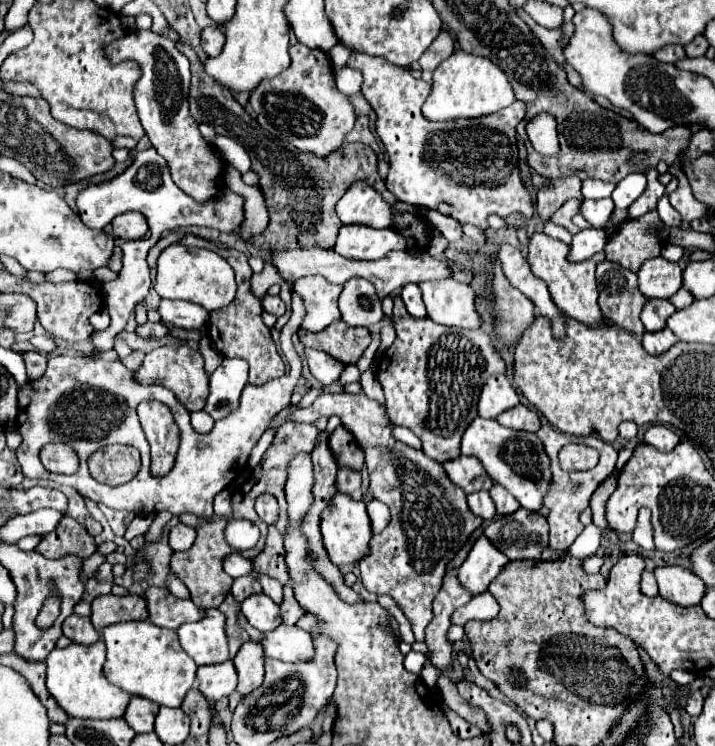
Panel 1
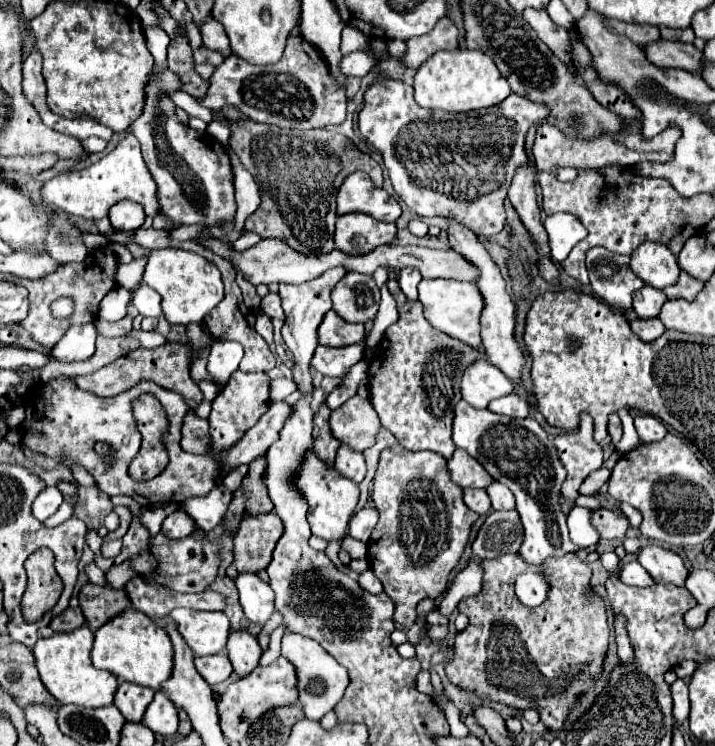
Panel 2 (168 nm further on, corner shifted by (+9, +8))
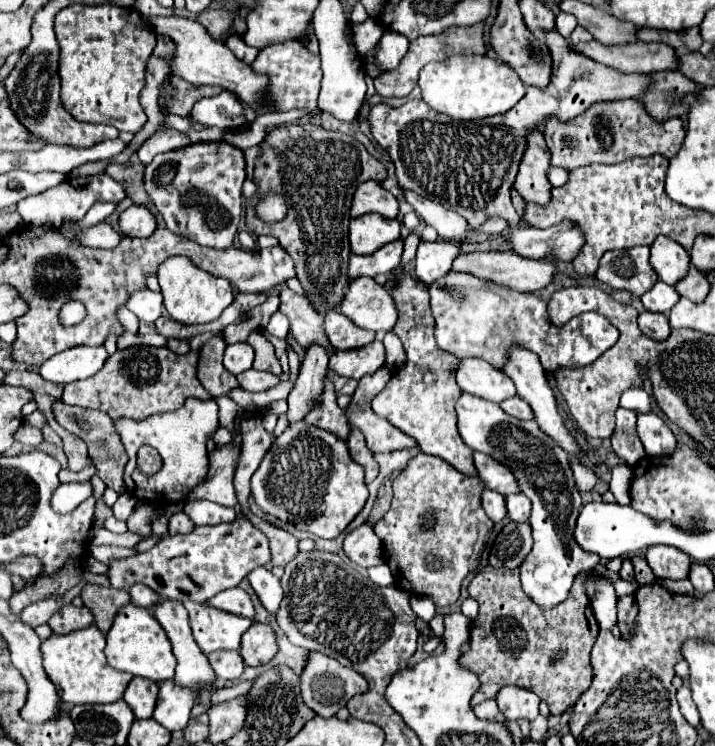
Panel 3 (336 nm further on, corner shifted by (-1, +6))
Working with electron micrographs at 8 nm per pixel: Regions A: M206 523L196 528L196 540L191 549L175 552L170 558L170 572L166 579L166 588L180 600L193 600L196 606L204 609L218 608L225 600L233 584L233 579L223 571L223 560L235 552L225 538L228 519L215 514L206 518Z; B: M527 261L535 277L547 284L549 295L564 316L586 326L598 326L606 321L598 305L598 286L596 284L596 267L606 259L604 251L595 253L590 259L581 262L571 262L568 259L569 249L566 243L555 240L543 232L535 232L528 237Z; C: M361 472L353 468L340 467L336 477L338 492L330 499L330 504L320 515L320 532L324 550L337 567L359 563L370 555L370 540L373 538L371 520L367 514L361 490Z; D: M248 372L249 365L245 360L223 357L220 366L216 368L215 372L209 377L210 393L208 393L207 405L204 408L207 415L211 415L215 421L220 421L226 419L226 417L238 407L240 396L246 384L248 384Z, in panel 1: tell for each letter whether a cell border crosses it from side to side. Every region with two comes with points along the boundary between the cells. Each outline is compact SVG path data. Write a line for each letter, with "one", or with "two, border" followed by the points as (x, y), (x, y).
A: two, border (170, 569), (182, 581), (190, 597)
B: one
C: two, border (338, 492), (343, 491), (353, 499), (362, 499)
D: one

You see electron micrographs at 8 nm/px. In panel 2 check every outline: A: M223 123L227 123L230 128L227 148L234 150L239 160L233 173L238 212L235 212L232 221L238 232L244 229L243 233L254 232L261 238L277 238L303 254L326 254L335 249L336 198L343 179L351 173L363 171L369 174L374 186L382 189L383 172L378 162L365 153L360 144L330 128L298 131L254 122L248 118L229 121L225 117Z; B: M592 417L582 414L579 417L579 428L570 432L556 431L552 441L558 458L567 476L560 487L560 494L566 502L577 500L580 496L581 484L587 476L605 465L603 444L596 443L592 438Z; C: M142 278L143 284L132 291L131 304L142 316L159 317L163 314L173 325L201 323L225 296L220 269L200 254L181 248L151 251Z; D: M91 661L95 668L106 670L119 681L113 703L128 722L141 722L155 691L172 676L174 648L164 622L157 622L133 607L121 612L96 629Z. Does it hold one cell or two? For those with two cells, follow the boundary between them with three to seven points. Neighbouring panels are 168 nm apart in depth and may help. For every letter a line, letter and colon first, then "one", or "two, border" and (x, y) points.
A: two, border (240, 161), (241, 165), (257, 183), (260, 194), (259, 203), (244, 220), (243, 228)
B: one
C: two, border (143, 284), (149, 285), (160, 297), (160, 307), (163, 313)
D: two, border (120, 682), (129, 681), (155, 690)

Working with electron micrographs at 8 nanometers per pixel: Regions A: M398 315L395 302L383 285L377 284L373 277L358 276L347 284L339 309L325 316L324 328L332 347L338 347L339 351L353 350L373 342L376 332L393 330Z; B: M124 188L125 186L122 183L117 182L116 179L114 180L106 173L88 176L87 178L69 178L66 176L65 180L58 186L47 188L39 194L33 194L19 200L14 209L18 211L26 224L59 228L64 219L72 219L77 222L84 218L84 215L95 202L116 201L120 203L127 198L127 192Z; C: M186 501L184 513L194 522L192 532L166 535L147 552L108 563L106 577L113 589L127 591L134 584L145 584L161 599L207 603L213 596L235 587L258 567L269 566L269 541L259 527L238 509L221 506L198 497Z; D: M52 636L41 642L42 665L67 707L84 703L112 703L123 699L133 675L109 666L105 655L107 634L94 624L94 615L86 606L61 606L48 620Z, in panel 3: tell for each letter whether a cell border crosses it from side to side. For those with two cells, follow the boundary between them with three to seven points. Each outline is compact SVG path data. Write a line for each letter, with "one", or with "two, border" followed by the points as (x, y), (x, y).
A: two, border (338, 310), (357, 325), (375, 332)
B: one
C: two, border (239, 513), (230, 521), (195, 525)
D: two, border (93, 623), (67, 633), (53, 633)

